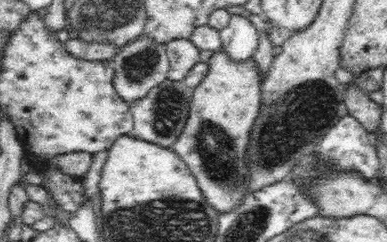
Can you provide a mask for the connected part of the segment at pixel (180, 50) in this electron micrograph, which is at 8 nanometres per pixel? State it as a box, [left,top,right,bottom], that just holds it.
[165,39,201,81]

